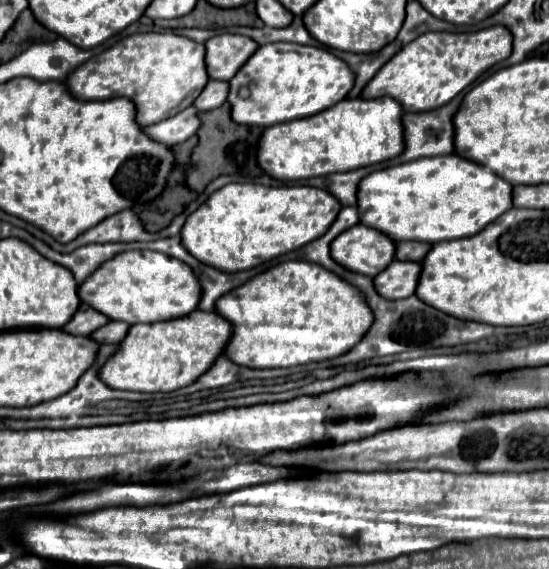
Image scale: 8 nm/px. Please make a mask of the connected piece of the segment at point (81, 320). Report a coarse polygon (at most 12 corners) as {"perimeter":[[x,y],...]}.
{"perimeter":[[86,304],[62,330],[76,336],[90,336],[108,318],[92,312]]}

